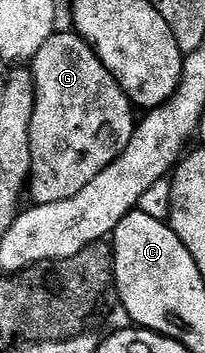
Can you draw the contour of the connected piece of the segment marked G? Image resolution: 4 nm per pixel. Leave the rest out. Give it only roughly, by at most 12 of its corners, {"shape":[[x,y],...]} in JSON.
{"shape":[[54,33],[29,68],[29,197],[73,199],[136,110],[90,43]]}

